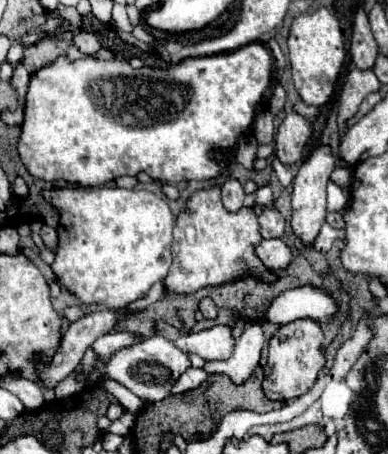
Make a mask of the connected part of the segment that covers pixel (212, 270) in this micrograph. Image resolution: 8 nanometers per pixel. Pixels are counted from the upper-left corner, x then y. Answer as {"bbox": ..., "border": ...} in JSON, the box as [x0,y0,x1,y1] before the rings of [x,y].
{"bbox":[163,187,275,295],"border":[[[219,187],[199,189],[189,197],[185,211],[177,215],[173,237],[173,265],[167,277],[163,279],[167,295],[195,293],[201,287],[237,281],[247,271],[251,273],[251,277],[263,281],[275,279],[275,275],[269,269],[265,269],[253,253],[253,245],[261,241],[257,215],[251,207],[241,207],[241,211],[233,213],[225,211]]]}

